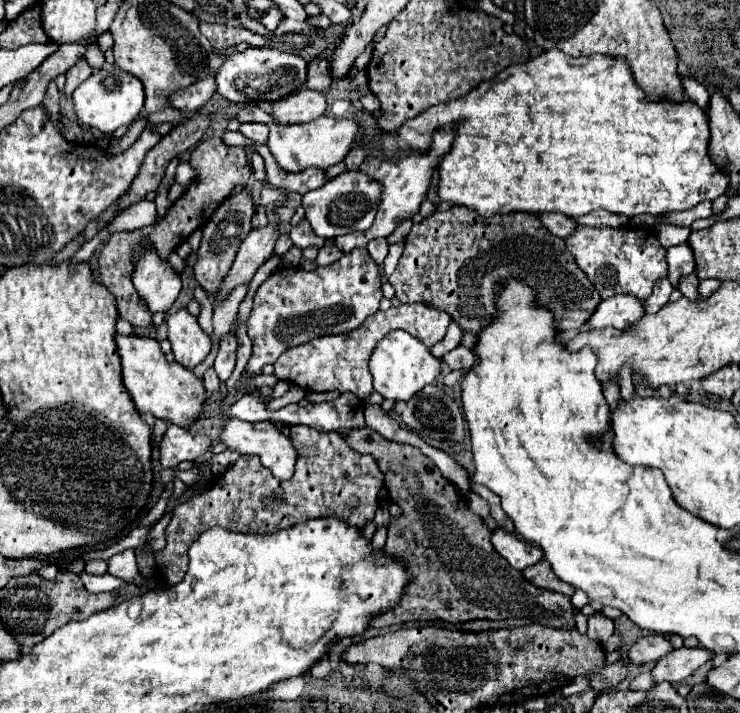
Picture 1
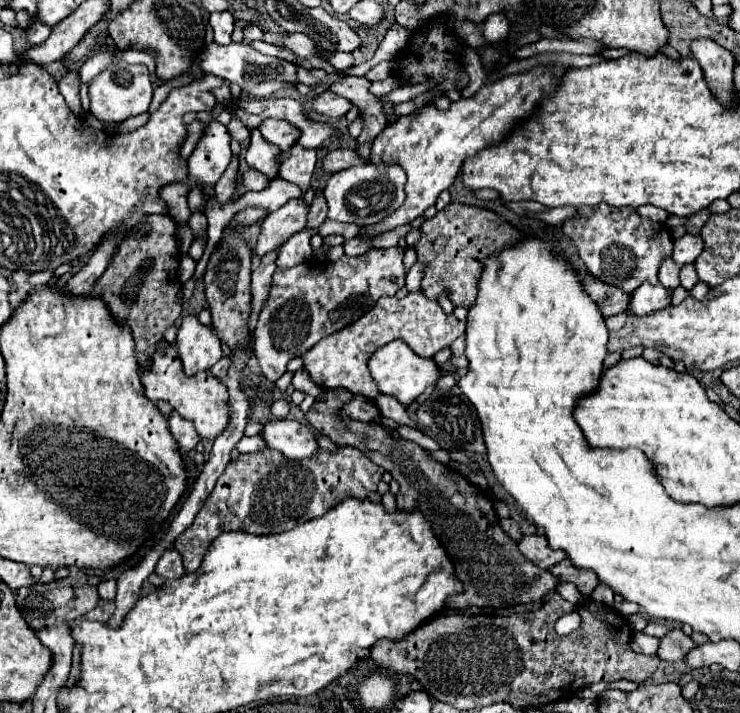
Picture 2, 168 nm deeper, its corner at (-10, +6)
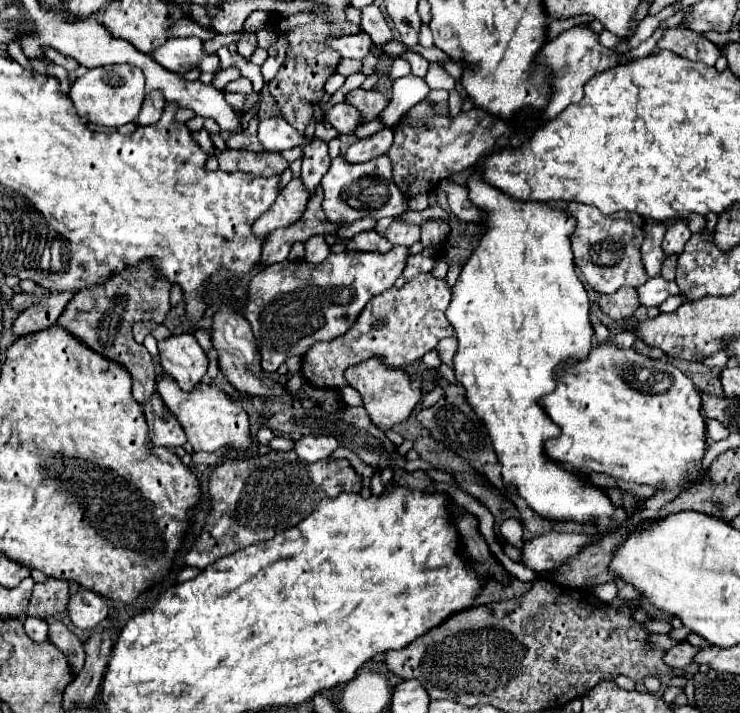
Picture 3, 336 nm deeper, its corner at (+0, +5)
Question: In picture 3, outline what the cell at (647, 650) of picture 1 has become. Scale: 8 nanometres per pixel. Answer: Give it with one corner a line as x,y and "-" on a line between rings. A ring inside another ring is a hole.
683,641
665,653
665,663
671,665
673,669
685,669
689,663
693,663
693,657
697,655
697,651
699,647
693,647
687,641

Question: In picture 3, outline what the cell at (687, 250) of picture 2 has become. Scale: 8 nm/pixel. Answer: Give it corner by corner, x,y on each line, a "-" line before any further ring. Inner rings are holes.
675,221
673,225
669,225
663,239
665,255
673,255
673,253
679,255
683,251
685,243
689,241
689,237
691,237
691,231
685,221

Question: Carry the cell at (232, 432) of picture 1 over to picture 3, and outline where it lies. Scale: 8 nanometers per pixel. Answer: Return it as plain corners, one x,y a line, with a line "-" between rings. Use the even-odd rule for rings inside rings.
305,435
301,439
295,441
295,453
307,461
307,463
315,463
321,459
327,459
337,447
341,447
337,443
337,439
333,437
317,437
317,435

